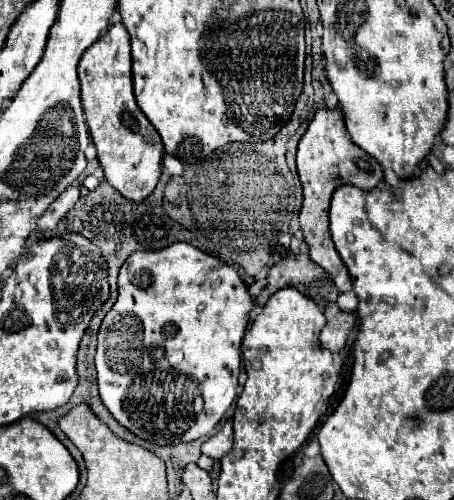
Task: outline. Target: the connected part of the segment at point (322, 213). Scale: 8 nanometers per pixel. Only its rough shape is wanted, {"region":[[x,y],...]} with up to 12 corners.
{"region":[[319,108],[299,140],[299,224],[309,258],[351,290],[329,236],[333,188],[371,190],[379,162],[351,142],[341,108]]}

